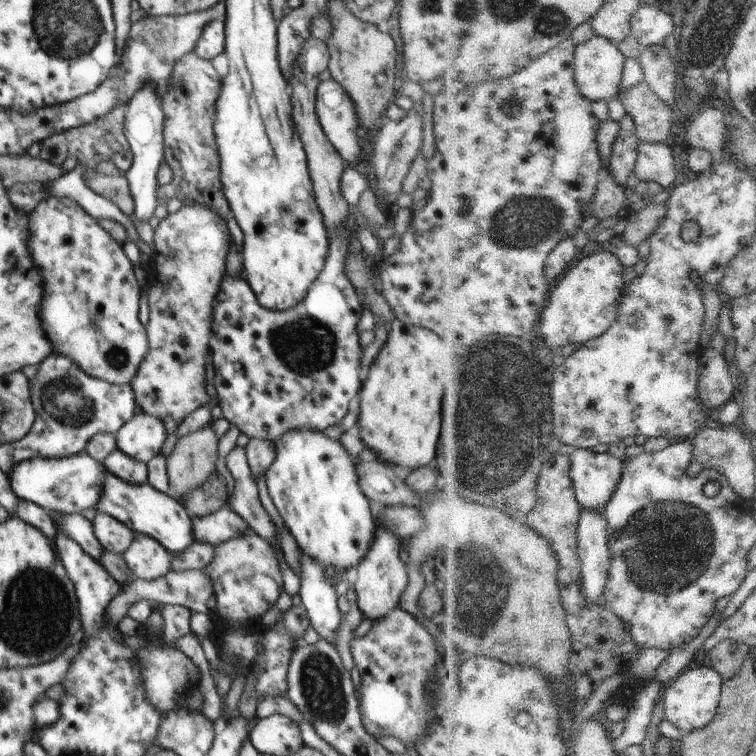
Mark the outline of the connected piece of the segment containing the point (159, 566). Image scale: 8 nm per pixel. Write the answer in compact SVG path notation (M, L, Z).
M136 533L123 560L135 578L150 581L160 579L171 571L171 556L150 536Z

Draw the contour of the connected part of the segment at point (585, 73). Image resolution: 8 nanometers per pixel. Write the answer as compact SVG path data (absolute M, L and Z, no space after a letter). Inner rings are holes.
M596 37L586 44L577 47L576 51L576 82L584 96L592 102L620 97L622 94L622 82L624 82L625 66L627 57L618 48L617 43L604 37Z

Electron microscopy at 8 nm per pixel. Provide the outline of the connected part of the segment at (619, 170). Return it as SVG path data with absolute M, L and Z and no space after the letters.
M626 114L622 124L623 127L614 149L611 172L620 184L628 187L631 176L636 174L638 168L642 140L638 136L636 120L630 114Z

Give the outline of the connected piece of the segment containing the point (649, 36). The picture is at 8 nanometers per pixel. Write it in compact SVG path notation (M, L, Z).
M643 3L634 18L633 34L645 48L666 44L674 30L674 16L650 4Z

